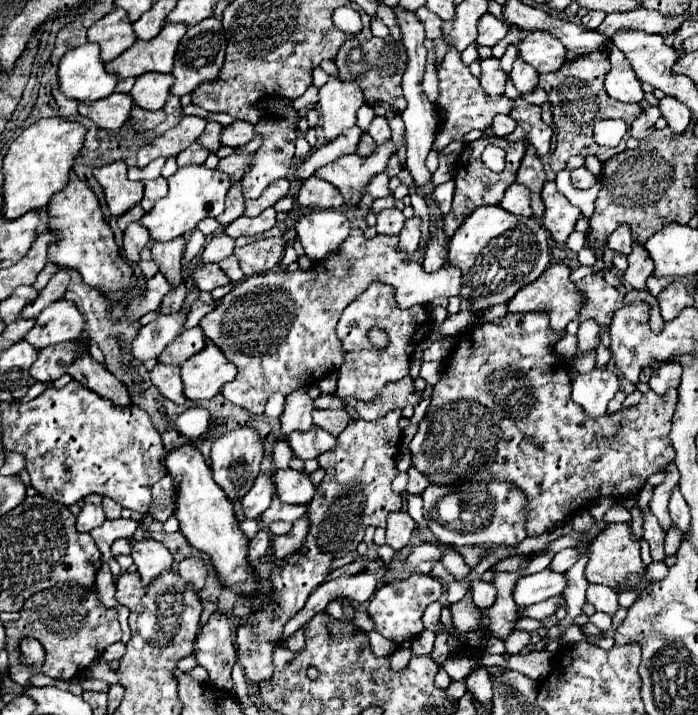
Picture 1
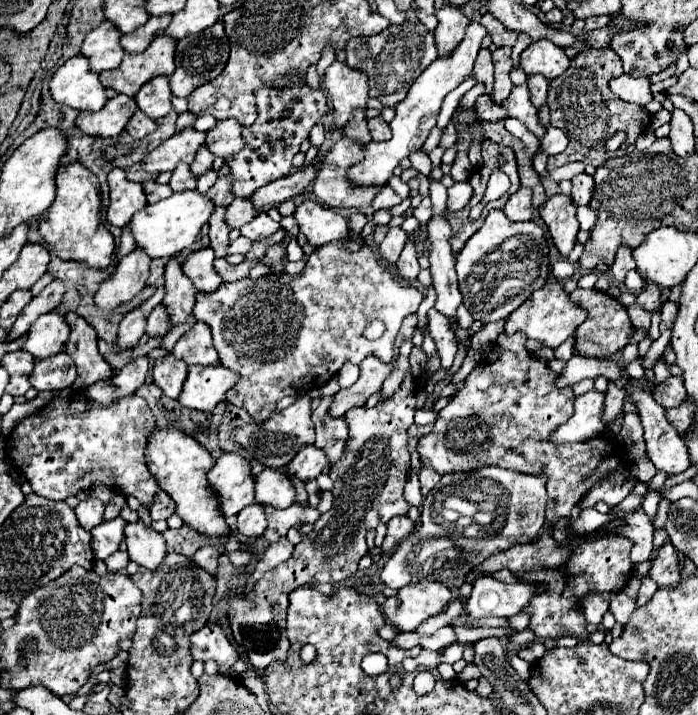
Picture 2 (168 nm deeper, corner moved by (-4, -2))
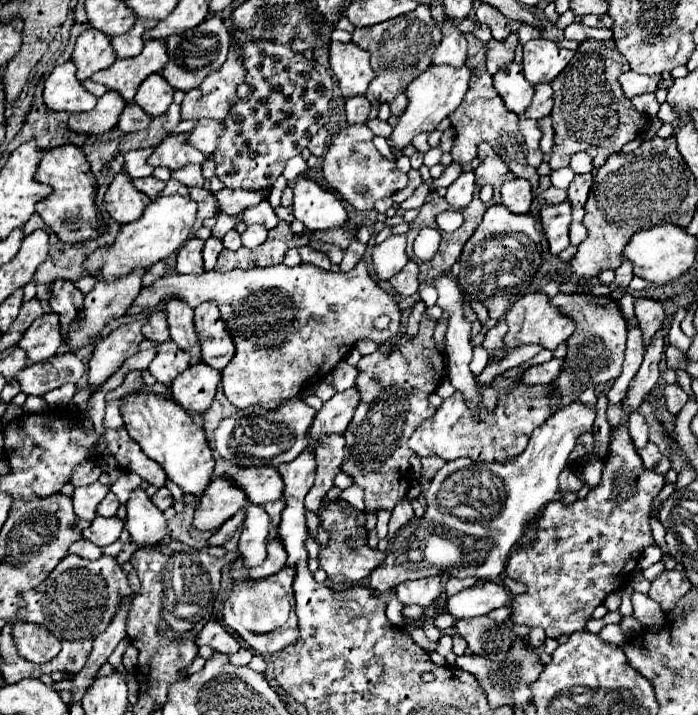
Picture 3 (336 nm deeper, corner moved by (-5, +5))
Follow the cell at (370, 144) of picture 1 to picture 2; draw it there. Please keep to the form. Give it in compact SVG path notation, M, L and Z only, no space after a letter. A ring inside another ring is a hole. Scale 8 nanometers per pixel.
M359 109L359 113L355 113L355 117L351 117L351 121L347 121L347 129L343 129L343 133L353 139L359 145L367 145L371 141L371 133L367 129L367 117L365 111Z

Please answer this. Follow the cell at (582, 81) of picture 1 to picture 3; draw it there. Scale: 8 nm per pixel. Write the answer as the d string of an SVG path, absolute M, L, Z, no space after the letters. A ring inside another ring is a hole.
M584 40L578 46L572 62L564 68L564 74L552 82L552 126L556 132L556 144L552 148L550 160L552 170L568 166L570 158L580 150L590 154L592 164L600 168L610 154L622 152L626 142L642 134L642 130L648 126L648 118L632 106L618 82L618 76L628 70L630 66L616 50L614 40Z

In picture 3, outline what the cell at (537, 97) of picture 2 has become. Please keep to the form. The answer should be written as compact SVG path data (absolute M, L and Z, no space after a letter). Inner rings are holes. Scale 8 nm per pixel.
M540 84L536 86L532 104L526 108L524 116L532 120L540 120L544 116L550 116L550 110L552 110L552 88L550 84Z

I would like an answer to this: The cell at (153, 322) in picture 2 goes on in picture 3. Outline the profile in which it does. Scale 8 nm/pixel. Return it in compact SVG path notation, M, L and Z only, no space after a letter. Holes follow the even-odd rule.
M154 312L148 318L148 322L142 326L142 334L144 334L144 338L148 338L152 342L166 342L170 338L168 324L166 324L166 314L164 312Z

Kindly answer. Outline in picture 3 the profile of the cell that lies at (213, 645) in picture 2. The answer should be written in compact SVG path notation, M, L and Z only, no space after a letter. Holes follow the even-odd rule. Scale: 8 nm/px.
M210 620L204 628L202 628L202 632L198 634L198 638L196 638L196 644L198 646L210 646L212 650L216 650L216 652L222 652L222 654L236 654L238 650L240 650L240 644L238 644L238 640L222 626L222 624L218 624L216 620Z

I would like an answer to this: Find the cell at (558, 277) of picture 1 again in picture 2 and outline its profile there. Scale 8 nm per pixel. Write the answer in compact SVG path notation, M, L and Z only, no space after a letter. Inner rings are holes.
M551 279L543 289L537 289L515 313L511 313L511 317L507 317L505 331L507 333L523 331L529 339L537 339L547 347L555 349L575 333L575 329L585 321L585 317L587 317L585 309L571 301L569 293L563 289L563 283L559 279Z

